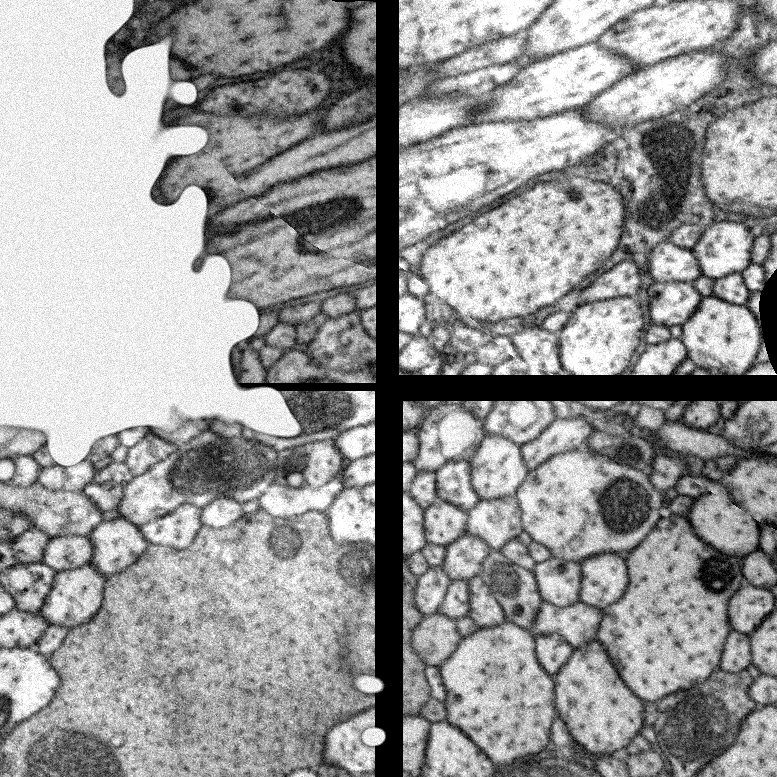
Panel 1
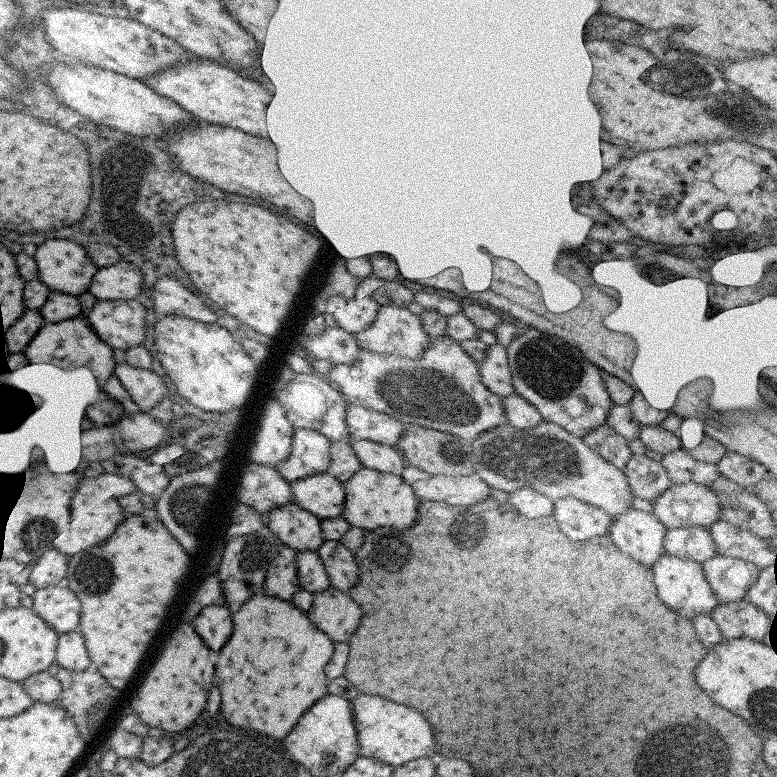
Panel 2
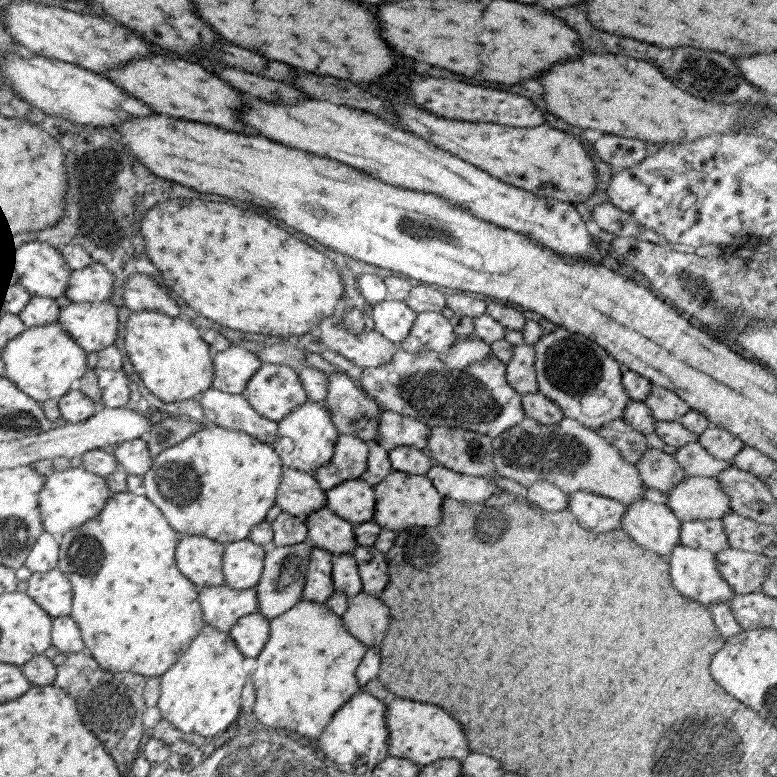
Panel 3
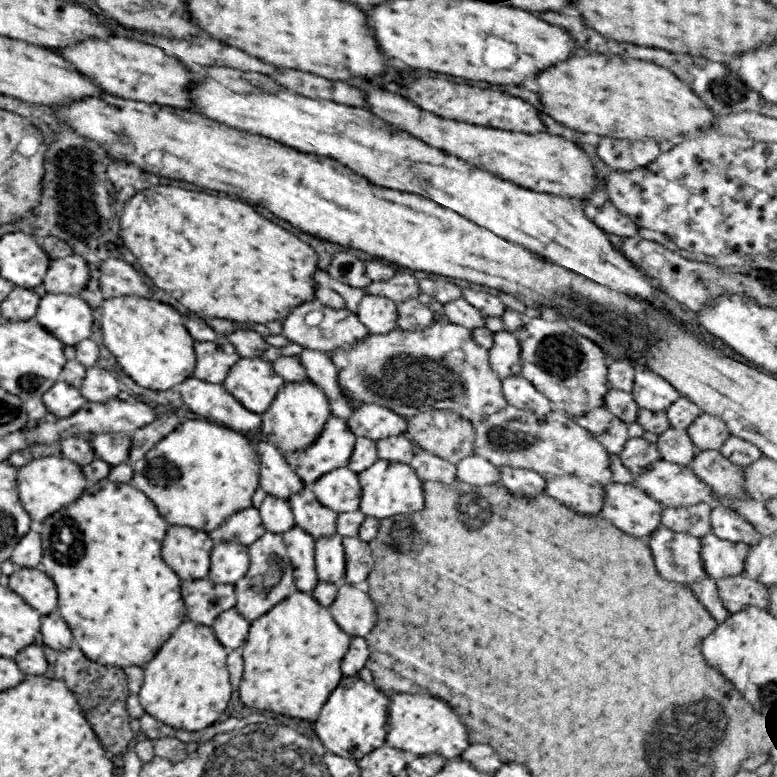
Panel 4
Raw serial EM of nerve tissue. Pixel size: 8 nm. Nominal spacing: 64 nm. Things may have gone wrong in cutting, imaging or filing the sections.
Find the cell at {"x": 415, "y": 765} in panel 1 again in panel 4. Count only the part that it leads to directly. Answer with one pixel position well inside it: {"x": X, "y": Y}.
{"x": 415, "y": 725}

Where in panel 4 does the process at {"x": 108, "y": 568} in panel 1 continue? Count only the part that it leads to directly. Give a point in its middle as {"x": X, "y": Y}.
{"x": 630, "y": 511}

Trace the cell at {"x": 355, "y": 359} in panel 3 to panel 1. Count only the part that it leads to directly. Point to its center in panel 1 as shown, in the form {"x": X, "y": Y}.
{"x": 419, "y": 353}

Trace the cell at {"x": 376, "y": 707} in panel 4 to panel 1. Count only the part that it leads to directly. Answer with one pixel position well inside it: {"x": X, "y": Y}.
{"x": 454, "y": 767}

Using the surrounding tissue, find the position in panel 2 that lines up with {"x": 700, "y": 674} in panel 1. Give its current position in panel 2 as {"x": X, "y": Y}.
{"x": 110, "y": 674}

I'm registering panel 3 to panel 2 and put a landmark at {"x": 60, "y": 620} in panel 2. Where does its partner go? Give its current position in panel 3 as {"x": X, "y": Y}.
{"x": 54, "y": 603}

